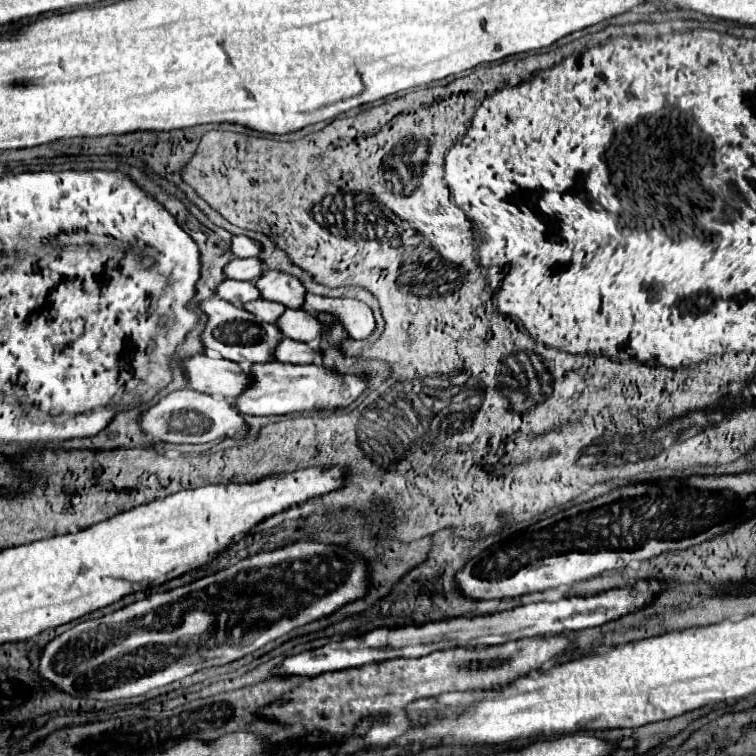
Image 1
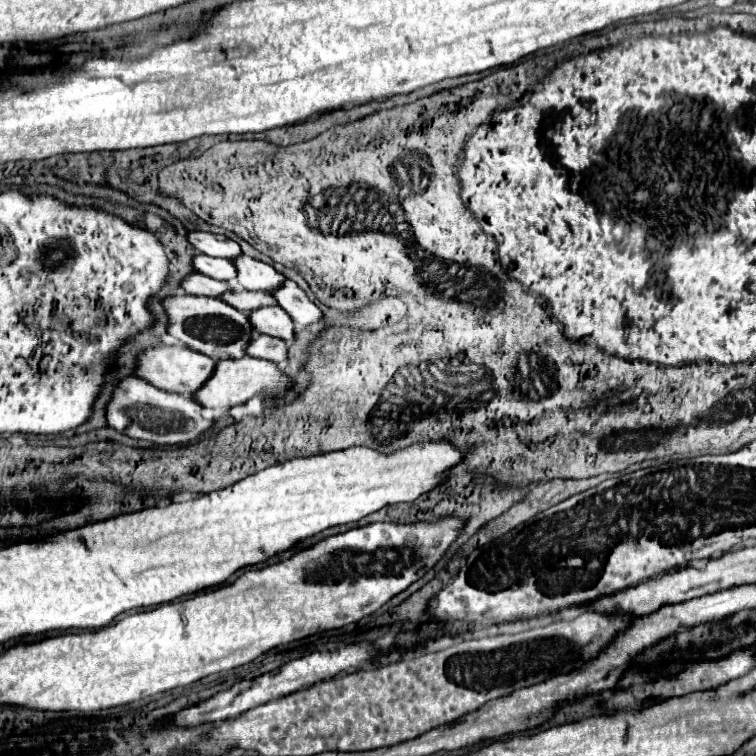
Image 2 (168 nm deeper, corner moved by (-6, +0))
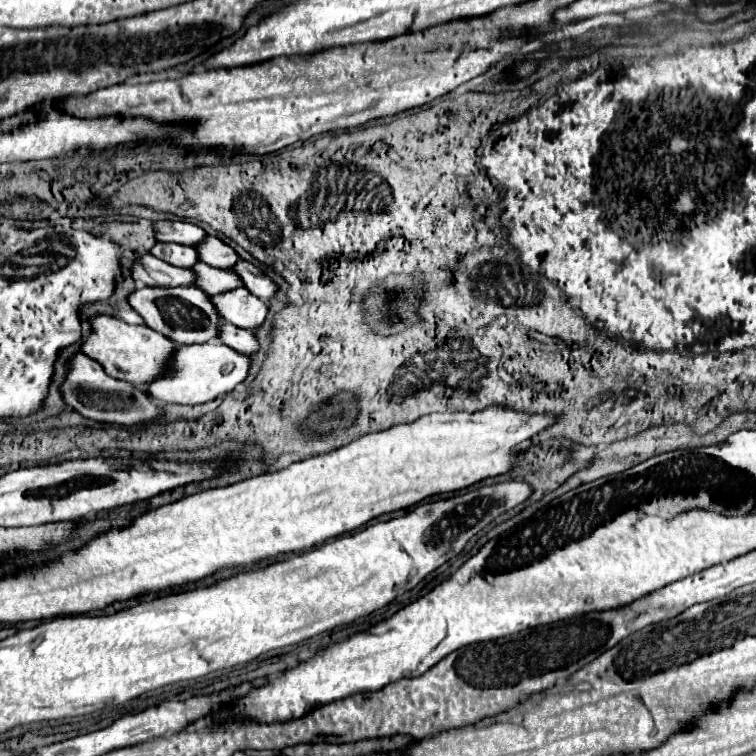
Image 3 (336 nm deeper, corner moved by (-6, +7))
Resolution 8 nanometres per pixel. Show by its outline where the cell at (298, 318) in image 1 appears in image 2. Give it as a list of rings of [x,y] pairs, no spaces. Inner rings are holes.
[[[272,306],[272,308],[260,308],[256,312],[250,314],[252,324],[256,324],[256,332],[260,334],[268,334],[274,338],[282,338],[286,342],[294,342],[294,322],[288,316],[286,310],[282,310],[280,306]]]

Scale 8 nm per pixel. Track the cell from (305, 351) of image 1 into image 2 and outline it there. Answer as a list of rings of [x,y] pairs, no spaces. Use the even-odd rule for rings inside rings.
[[[260,334],[260,336],[256,336],[256,340],[252,340],[252,344],[248,344],[248,356],[270,360],[270,362],[280,364],[280,366],[286,368],[288,346],[280,338],[272,338],[272,336]]]

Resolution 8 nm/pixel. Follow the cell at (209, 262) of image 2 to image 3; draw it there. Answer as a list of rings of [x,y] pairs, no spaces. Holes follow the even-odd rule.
[[[156,243],[150,249],[150,255],[158,257],[160,261],[166,261],[174,267],[192,267],[198,257],[196,257],[196,249],[188,247],[188,245],[180,245],[180,243]]]

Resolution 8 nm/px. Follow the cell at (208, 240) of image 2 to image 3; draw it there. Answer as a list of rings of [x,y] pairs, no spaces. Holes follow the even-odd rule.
[[[154,221],[154,237],[156,241],[172,241],[180,245],[196,245],[196,241],[204,239],[204,229],[188,221]]]

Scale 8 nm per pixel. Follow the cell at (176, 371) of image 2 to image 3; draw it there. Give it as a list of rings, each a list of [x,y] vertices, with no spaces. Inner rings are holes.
[[[96,315],[90,317],[92,333],[80,345],[80,351],[102,365],[102,369],[120,381],[128,381],[132,385],[144,385],[152,379],[162,377],[168,371],[168,361],[174,353],[174,343],[168,337],[148,329],[146,325],[128,325],[122,319],[110,315]]]

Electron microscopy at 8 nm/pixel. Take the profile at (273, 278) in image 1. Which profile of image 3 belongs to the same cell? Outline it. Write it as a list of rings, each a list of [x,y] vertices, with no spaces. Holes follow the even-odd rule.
[[[206,235],[194,249],[198,253],[198,261],[212,267],[220,267],[220,269],[226,269],[240,259],[224,241],[212,235]]]

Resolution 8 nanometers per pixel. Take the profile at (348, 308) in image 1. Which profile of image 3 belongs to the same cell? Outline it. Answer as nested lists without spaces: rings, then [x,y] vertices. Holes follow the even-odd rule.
[[[238,261],[238,265],[232,265],[232,271],[238,273],[244,287],[260,301],[268,301],[276,293],[276,285],[272,285],[272,281],[256,265],[248,261]]]

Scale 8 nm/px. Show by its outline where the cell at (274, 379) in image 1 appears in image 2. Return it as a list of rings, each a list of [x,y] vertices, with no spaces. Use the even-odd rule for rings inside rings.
[[[246,356],[244,360],[220,360],[216,366],[216,376],[212,376],[212,380],[208,380],[208,384],[200,388],[200,392],[194,392],[194,396],[196,400],[200,400],[204,408],[228,410],[232,406],[246,404],[254,396],[260,400],[280,400],[292,388],[294,388],[294,378],[286,374],[278,364]]]

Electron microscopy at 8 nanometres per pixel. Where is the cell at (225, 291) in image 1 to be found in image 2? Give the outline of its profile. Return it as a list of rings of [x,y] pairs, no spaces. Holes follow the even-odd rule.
[[[194,272],[194,276],[188,276],[182,282],[182,288],[188,294],[200,294],[200,296],[212,296],[212,298],[220,298],[224,292],[234,290],[228,282],[212,280],[210,276],[204,276],[204,274],[198,274],[198,272]]]

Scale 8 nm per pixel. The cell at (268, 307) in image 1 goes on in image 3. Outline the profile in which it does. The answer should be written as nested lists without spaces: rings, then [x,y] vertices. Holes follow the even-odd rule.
[[[196,263],[192,267],[192,271],[196,273],[194,285],[198,289],[202,289],[206,295],[216,295],[216,293],[228,291],[228,289],[242,287],[242,281],[228,269],[212,269],[210,265]]]

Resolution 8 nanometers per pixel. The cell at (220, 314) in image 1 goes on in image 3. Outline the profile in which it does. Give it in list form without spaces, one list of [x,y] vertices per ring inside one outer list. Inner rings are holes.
[[[142,287],[128,295],[128,303],[150,329],[162,333],[176,345],[216,341],[216,325],[220,315],[216,315],[216,309],[212,309],[208,295],[196,287]]]

